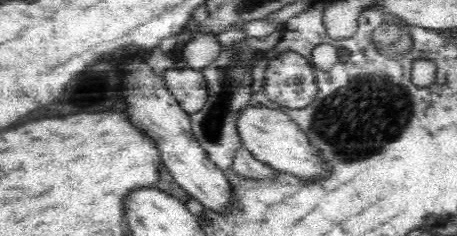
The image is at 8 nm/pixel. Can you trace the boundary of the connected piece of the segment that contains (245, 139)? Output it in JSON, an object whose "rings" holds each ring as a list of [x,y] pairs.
{"rings":[[[255,104],[242,106],[235,115],[235,123],[243,147],[258,161],[296,177],[316,177],[316,173],[320,173],[320,161],[312,157],[312,149],[308,149],[308,141],[304,141],[304,132],[282,110]]]}

